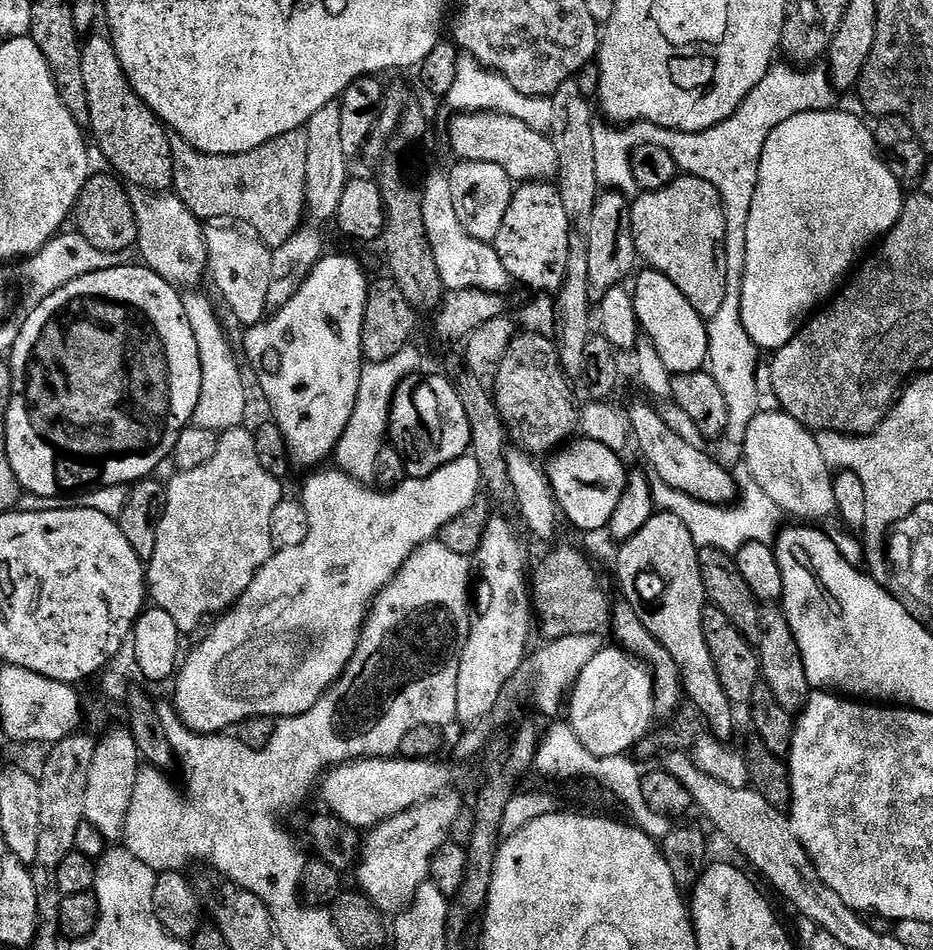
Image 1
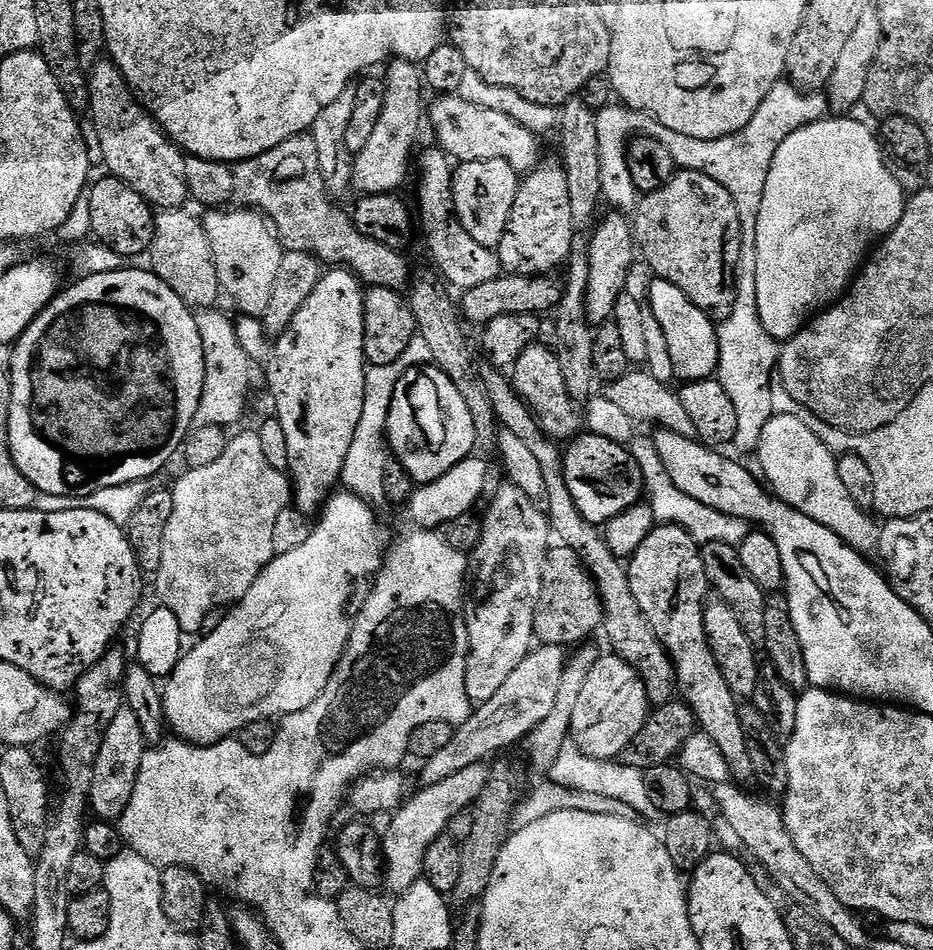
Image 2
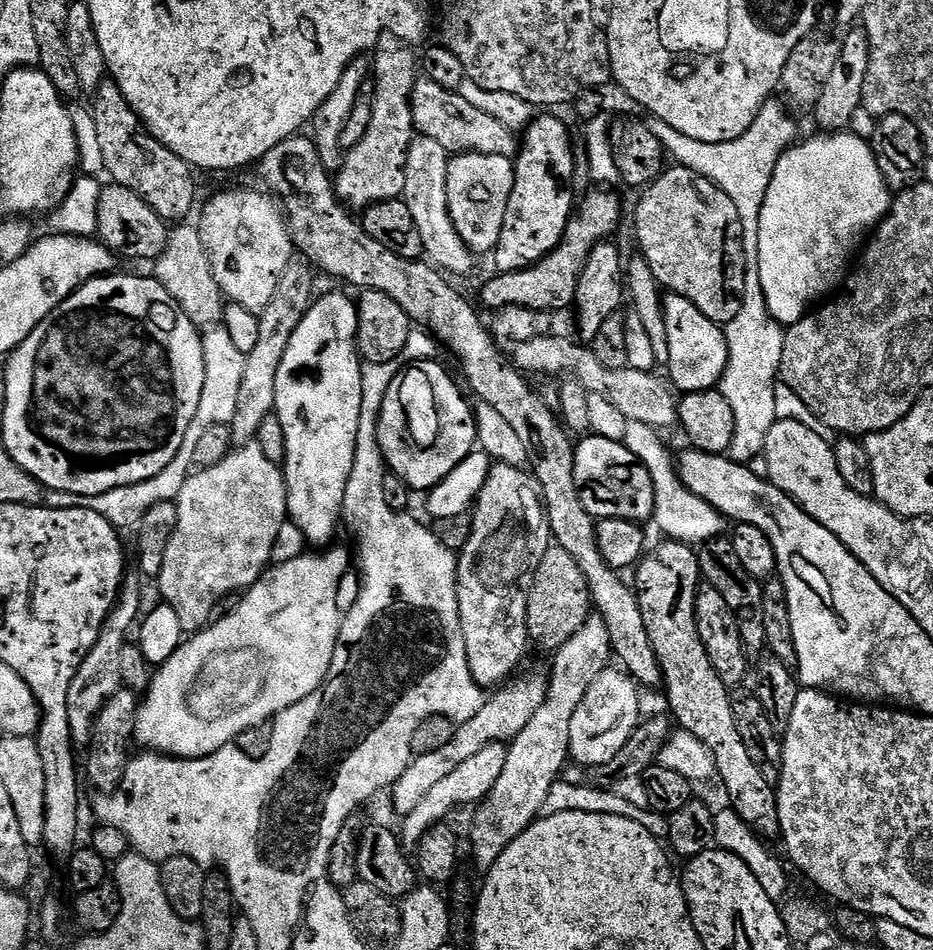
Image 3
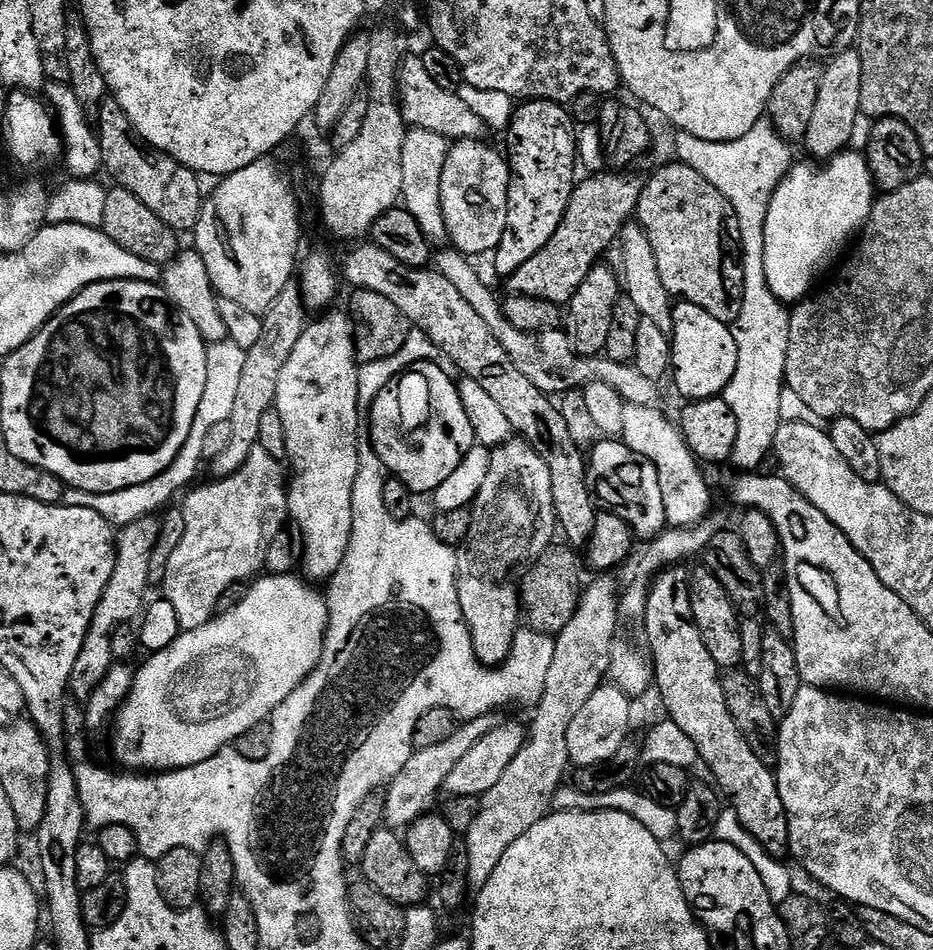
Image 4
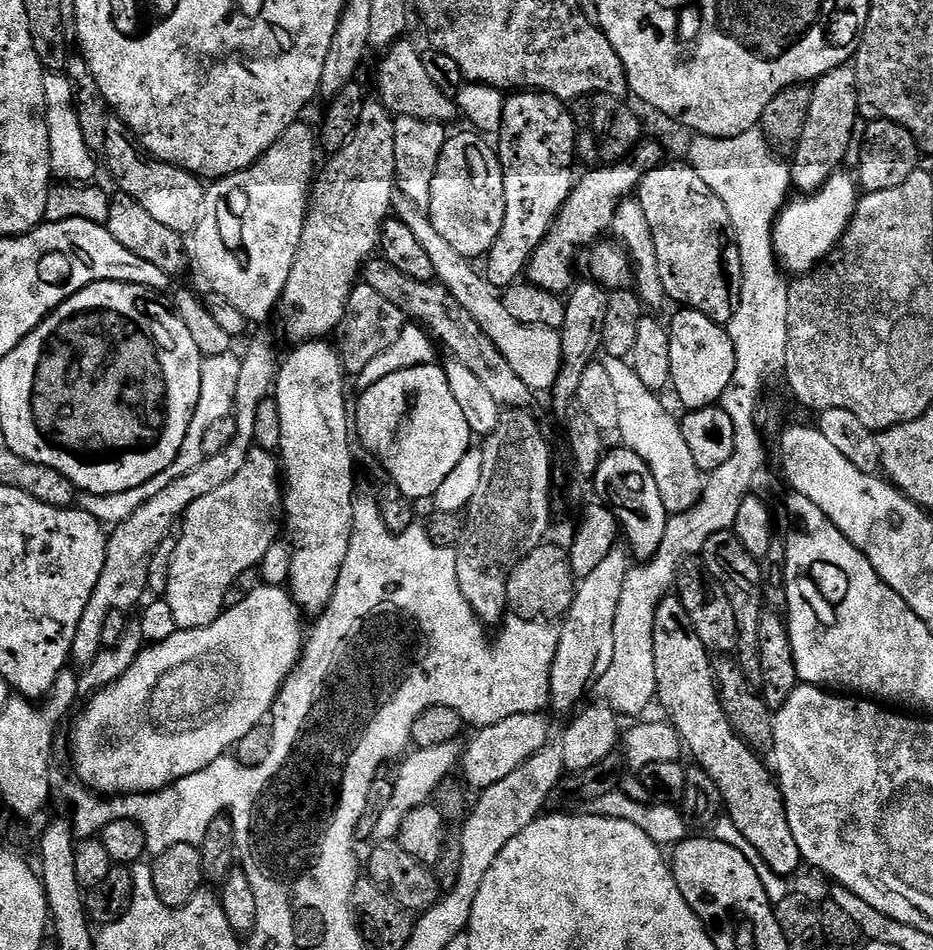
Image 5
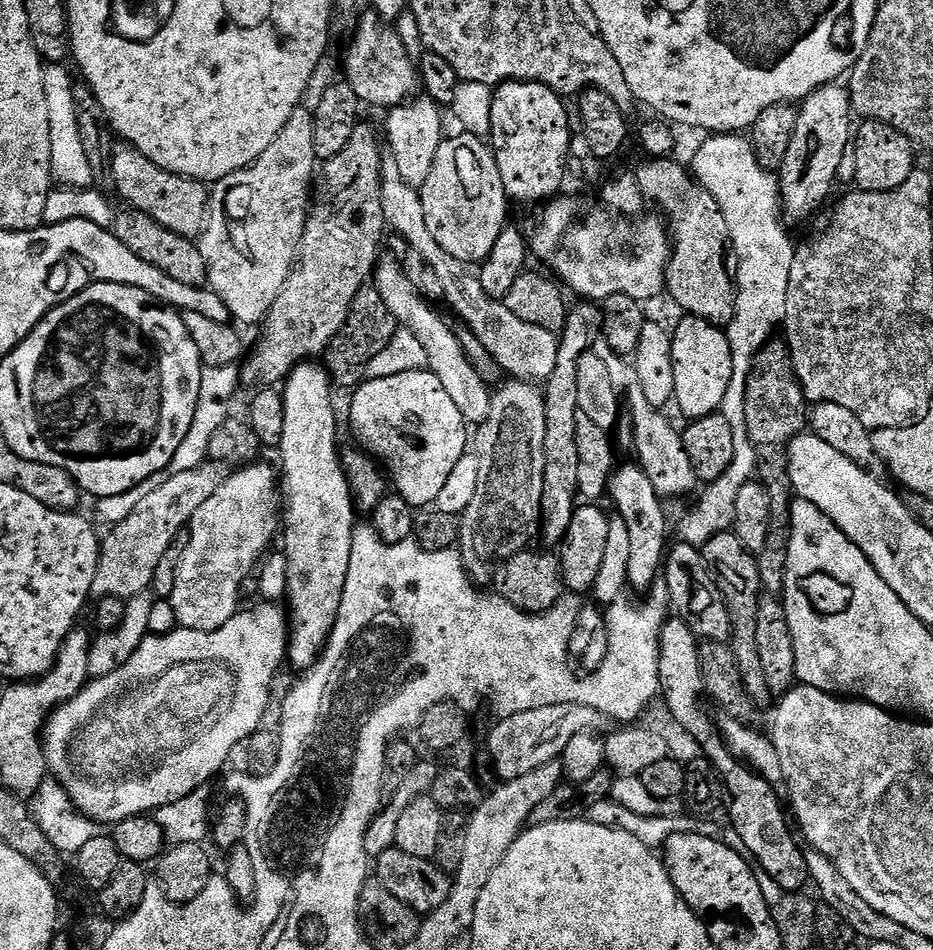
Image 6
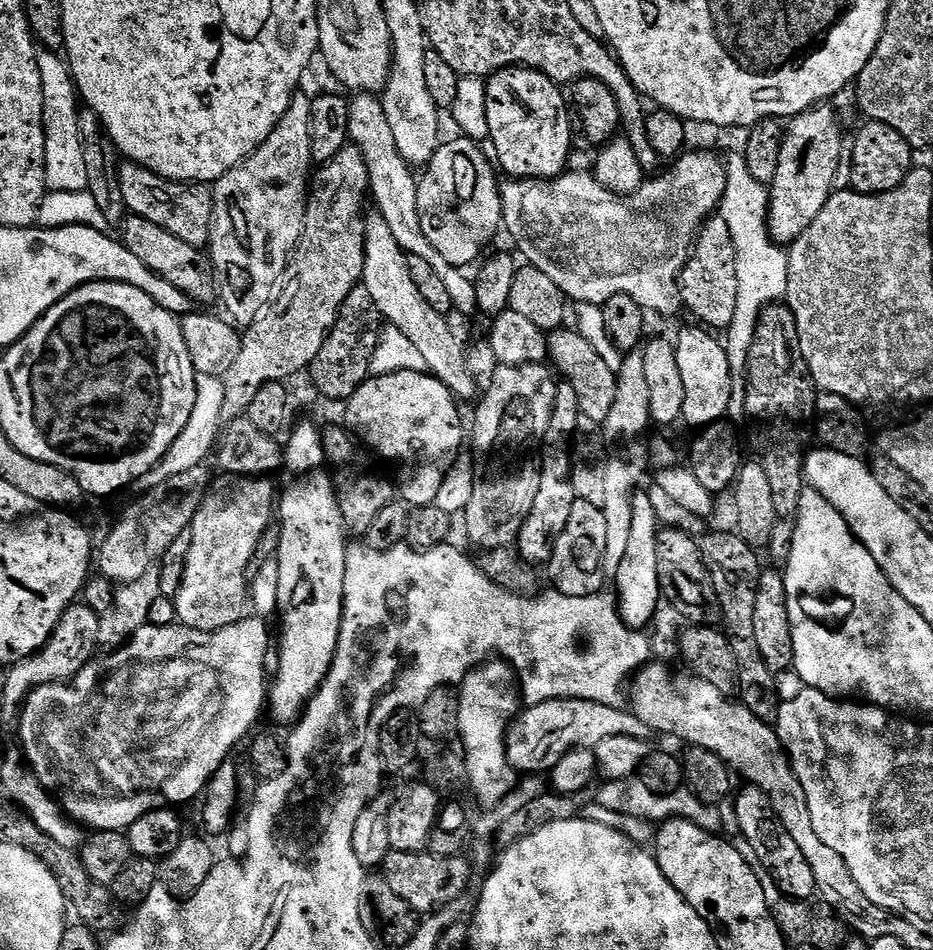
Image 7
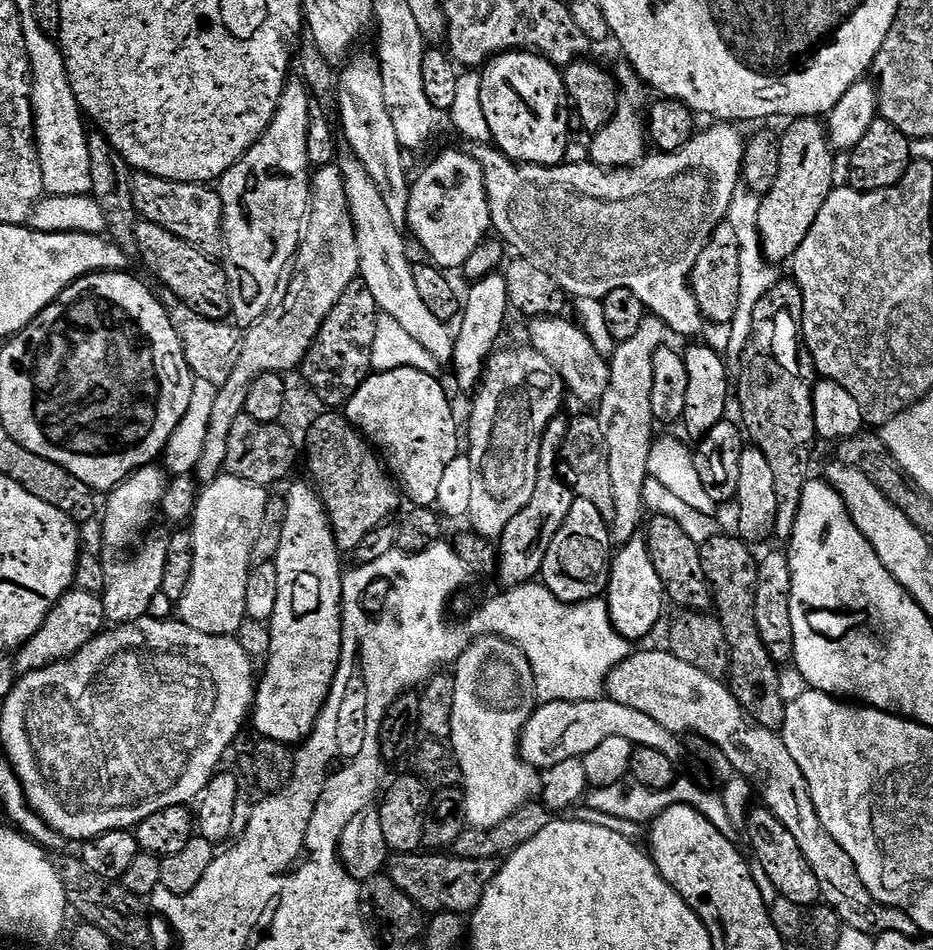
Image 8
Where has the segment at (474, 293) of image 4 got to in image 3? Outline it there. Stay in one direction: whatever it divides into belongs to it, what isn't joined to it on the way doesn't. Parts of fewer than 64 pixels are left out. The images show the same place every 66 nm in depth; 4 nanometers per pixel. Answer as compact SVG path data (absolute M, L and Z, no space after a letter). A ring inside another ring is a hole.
M556 335L539 336L530 342L515 345L511 349L510 356L516 367L525 374L537 372L540 376L561 375L560 377L563 377L565 374L574 374L574 378L589 394L602 394L602 398L606 398L618 410L622 410L622 414L626 414L629 422L638 420L657 430L665 430L664 428L677 423L677 397L675 395L672 397L673 389L667 383L664 385L656 374L634 370L627 366L623 368L604 366L602 362L598 362L595 351L591 347L575 339L567 340L564 336Z

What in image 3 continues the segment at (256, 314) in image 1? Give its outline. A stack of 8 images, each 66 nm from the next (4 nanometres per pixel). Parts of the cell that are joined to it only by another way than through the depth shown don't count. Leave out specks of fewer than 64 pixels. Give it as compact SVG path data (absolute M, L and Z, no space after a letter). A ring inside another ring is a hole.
M236 188L233 192L220 192L204 208L198 227L200 237L208 251L214 278L225 297L231 303L256 314L264 309L266 302L278 287L278 278L294 260L292 235L288 233L288 221L281 205L267 191L255 192L252 188Z

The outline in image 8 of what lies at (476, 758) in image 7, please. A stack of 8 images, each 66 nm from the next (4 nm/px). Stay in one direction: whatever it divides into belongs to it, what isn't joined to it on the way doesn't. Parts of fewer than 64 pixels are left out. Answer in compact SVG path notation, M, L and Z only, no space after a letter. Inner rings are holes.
M478 636L454 665L454 708L450 747L458 758L466 821L474 828L493 828L520 808L533 803L540 790L541 773L520 756L520 735L538 707L534 670L514 642L501 636Z

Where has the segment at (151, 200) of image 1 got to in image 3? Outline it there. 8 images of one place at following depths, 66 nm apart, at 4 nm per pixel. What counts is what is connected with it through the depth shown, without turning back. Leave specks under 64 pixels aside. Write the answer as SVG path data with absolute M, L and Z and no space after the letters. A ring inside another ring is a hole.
M188 222L173 227L168 233L166 250L155 260L154 278L164 287L166 294L174 298L177 306L201 330L215 328L223 321L226 297L214 278L206 246L200 237L199 227L188 225Z

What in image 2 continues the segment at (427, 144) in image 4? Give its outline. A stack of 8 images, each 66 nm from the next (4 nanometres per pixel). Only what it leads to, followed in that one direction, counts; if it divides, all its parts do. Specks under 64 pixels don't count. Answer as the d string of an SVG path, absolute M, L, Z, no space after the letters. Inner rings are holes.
M431 146L432 148L428 148L425 150L424 153L420 156L420 185L416 188L416 200L420 203L420 220L418 216L418 224L424 227L424 236L428 239L428 252L432 255L432 260L434 263L437 264L435 267L438 269L439 275L443 277L445 281L453 289L460 288L459 290L467 290L469 288L473 288L474 286L482 286L482 282L493 282L497 279L496 275L501 275L502 269L500 267L500 257L497 255L493 249L487 248L486 246L482 246L478 242L474 242L474 238L470 238L470 234L466 234L466 230L460 224L460 219L456 217L456 207L454 206L454 198L452 197L452 178L454 175L454 164L453 161L450 159L447 152L444 151L443 148L439 146Z

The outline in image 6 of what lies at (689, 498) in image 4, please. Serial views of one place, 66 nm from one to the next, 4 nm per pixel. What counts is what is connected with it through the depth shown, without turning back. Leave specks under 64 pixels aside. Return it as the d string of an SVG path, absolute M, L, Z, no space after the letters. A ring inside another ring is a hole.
M601 343L596 351L609 368L614 386L623 392L627 411L628 408L630 410L628 418L634 433L634 453L636 452L635 459L639 467L644 469L661 497L686 495L695 484L698 484L698 470L690 464L690 454L686 454L684 449L683 435L679 431L675 432L671 422L663 416L665 413L646 398L636 367L631 361L612 351L605 343Z

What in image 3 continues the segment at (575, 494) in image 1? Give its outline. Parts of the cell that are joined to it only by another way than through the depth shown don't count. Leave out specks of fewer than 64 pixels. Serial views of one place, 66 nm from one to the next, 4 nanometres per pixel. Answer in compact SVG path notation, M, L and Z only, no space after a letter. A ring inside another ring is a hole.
M588 434L575 445L574 478L586 510L600 520L651 521L656 510L650 470L619 440Z

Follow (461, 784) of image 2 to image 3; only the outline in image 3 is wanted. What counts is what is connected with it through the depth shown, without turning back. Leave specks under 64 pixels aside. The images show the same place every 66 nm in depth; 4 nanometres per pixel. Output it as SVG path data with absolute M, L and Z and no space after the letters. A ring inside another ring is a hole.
M503 743L491 744L484 749L478 750L467 760L462 762L462 766L456 767L453 772L443 782L438 782L431 788L426 798L410 810L408 816L403 817L404 832L402 831L402 840L405 845L419 845L420 840L424 837L434 825L447 821L450 810L454 810L462 804L479 805L480 801L487 798L494 782L498 782L499 776L502 775L502 766L506 766L507 747Z

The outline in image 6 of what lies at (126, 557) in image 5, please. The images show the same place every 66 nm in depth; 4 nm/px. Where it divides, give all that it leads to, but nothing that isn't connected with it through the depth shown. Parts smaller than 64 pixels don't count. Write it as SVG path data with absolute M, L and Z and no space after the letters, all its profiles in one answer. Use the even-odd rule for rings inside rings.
M205 462L194 470L168 475L162 486L146 494L146 498L142 498L142 502L138 502L138 506L122 518L122 522L107 529L108 537L103 537L100 546L98 574L94 574L92 596L113 596L127 602L133 596L149 591L154 570L158 570L158 562L162 562L162 554L166 554L166 550L181 539L194 514L198 514L198 509L225 484L229 475L229 465Z

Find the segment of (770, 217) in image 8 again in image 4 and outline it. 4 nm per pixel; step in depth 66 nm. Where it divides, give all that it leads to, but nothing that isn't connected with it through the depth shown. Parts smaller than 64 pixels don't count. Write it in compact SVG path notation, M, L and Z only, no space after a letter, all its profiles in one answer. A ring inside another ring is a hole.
M859 51L838 52L831 57L822 74L822 86L818 86L818 102L814 102L814 114L810 117L810 130L806 130L802 144L808 147L813 161L827 162L849 147L856 123L862 120L862 58Z

